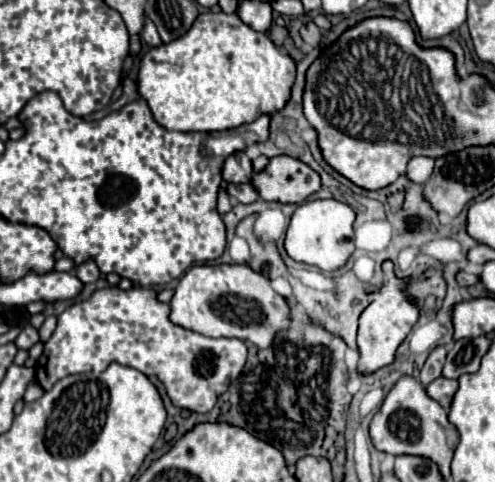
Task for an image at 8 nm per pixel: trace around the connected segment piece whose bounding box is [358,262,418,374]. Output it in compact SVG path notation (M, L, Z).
M392 262L382 264L384 276L386 276L386 286L378 292L378 298L362 312L360 316L360 326L358 326L358 348L360 348L360 360L358 360L358 370L364 374L370 374L386 364L394 362L394 352L398 344L406 338L410 328L418 320L418 308L414 302L410 302L404 296L404 280L398 280L392 270Z

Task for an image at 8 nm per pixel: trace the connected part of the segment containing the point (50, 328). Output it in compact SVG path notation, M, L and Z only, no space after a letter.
M56 316L47 317L42 326L38 330L40 341L45 343L52 336L56 326L57 317Z

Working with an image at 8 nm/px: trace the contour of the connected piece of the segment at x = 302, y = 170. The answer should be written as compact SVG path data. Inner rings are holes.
M292 156L272 158L264 172L254 174L252 184L268 202L302 204L322 188L318 172Z

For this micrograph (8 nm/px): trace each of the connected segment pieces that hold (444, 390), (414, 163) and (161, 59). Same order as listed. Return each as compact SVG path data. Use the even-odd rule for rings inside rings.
M436 378L434 382L430 382L426 386L426 392L432 400L436 400L444 410L450 408L450 402L452 402L452 396L454 396L454 390L458 388L458 382L456 380L448 380L448 378Z
M418 156L418 158L412 158L408 162L408 170L406 170L406 176L416 182L416 184L424 184L430 174L432 174L432 168L434 168L434 160L432 158L424 158L424 156Z
M204 12L182 38L150 48L140 58L136 86L162 128L214 132L280 110L290 98L294 74L294 60L266 34L254 32L236 14Z

